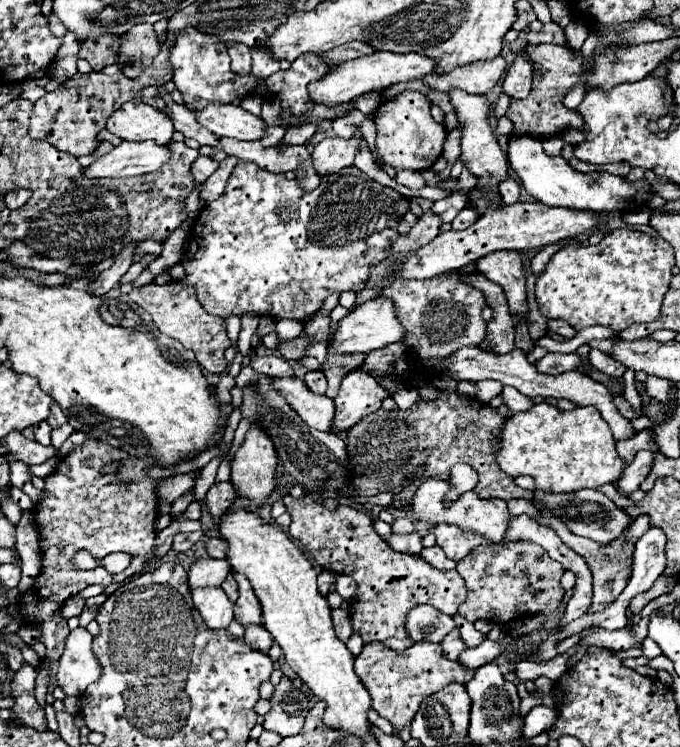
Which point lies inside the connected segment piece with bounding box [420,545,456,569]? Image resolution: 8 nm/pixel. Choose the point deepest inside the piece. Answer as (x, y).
(434, 556)

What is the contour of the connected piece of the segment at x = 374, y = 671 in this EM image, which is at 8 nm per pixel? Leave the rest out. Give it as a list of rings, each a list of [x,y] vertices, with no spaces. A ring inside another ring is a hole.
[[[380,641],[366,643],[362,653],[356,657],[354,663],[356,675],[362,679],[364,687],[372,695],[372,707],[378,711],[380,717],[388,719],[396,731],[402,731],[410,725],[412,717],[416,715],[420,703],[442,689],[448,683],[468,683],[474,677],[474,669],[464,667],[462,663],[448,661],[442,655],[440,643],[418,641],[406,649],[406,655],[386,647]]]

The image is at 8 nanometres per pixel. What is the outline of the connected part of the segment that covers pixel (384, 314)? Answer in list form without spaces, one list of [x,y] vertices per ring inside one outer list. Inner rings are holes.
[[[372,299],[354,307],[346,317],[342,317],[336,323],[336,329],[328,341],[328,353],[332,355],[370,353],[396,341],[402,341],[402,325],[394,315],[394,305],[390,303],[390,299]]]

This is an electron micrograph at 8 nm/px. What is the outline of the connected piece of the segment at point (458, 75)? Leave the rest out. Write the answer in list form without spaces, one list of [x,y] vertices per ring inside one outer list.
[[[498,55],[492,61],[474,61],[468,65],[454,67],[450,73],[428,73],[420,81],[432,91],[448,93],[452,89],[462,89],[472,95],[488,93],[500,79],[506,61]]]

